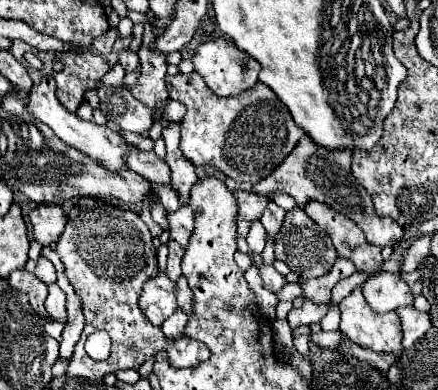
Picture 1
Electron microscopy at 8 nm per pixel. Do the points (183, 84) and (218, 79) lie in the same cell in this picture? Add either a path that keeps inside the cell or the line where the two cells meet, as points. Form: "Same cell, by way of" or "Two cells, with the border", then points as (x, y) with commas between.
Two cells, with the border (195, 70), (204, 78), (206, 85), (214, 93), (227, 98), (237, 97), (242, 91), (250, 89), (250, 87), (259, 82)

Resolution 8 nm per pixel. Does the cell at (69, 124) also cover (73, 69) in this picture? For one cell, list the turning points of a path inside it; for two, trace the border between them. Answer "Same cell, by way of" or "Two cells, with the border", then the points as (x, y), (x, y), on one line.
Two cells, with the border (35, 84), (40, 84), (41, 80), (46, 75), (52, 74), (52, 77), (54, 77), (56, 82), (57, 100), (70, 113), (77, 114)

